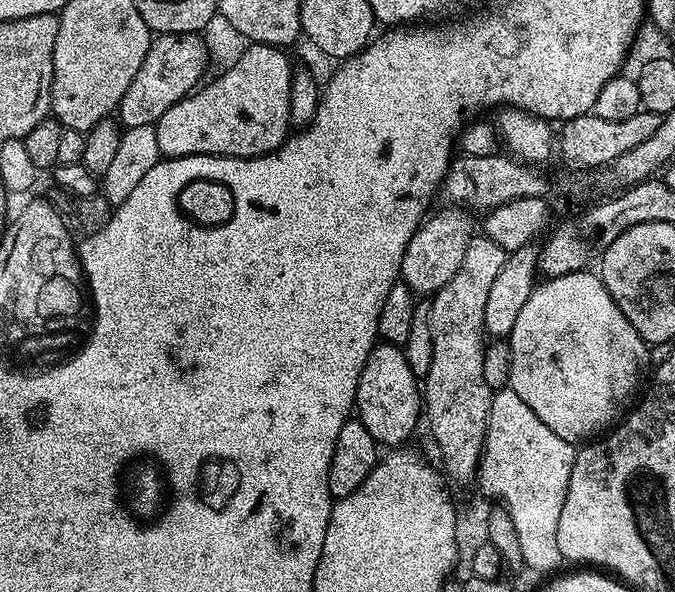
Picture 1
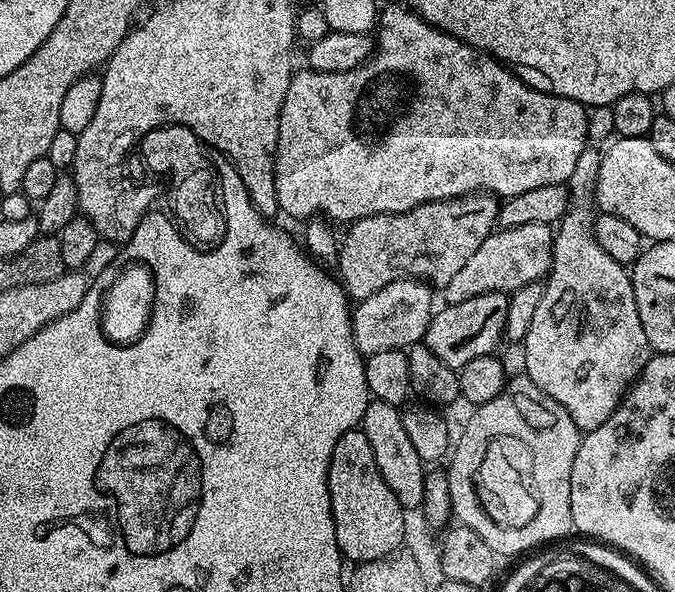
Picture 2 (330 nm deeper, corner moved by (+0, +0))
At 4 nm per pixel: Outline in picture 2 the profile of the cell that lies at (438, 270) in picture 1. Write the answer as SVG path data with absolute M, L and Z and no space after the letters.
M409 278L390 282L390 286L382 286L382 290L370 294L370 298L359 301L350 315L354 342L361 356L367 358L395 348L408 350L413 344L421 343L434 315L431 291L425 281Z

